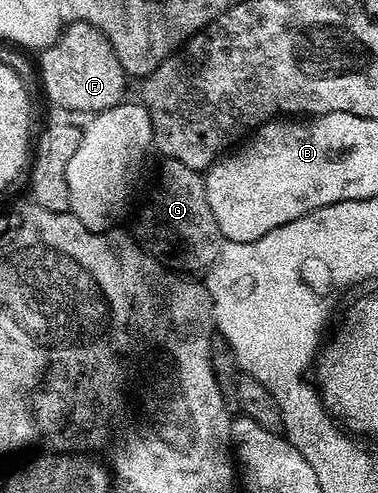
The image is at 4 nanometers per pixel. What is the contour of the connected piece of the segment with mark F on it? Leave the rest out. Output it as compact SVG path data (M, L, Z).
M73 23L62 30L62 35L51 47L41 48L42 60L37 60L36 70L40 87L51 104L83 113L97 113L112 109L127 98L126 70L112 49L112 41L87 23Z

